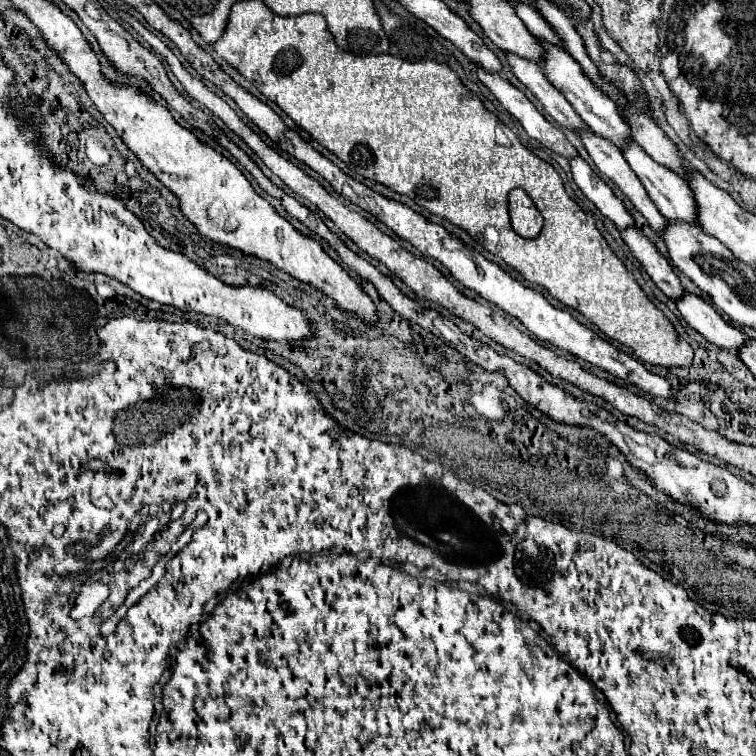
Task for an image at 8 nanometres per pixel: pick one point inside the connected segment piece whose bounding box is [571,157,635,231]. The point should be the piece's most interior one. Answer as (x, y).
(594, 188)

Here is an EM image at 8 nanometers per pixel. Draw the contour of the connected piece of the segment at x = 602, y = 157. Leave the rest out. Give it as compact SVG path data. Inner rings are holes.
M593 131L581 135L581 141L589 157L597 165L597 169L603 175L607 175L631 199L635 209L649 221L651 229L659 233L661 227L665 227L665 217L657 211L657 205L649 199L647 191L641 187L641 181L637 179L637 175L629 171L629 163L625 163L625 157L621 155L621 151L613 143L595 135Z

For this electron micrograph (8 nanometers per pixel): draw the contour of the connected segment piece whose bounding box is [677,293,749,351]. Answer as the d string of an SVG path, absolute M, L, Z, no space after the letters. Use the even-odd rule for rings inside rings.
M687 293L683 299L677 301L677 307L683 315L683 319L695 329L699 331L707 341L715 343L721 349L729 349L729 351L739 351L741 345L745 347L747 343L747 335L733 327L731 323L727 323L713 305L709 305L707 301L703 301L697 295Z

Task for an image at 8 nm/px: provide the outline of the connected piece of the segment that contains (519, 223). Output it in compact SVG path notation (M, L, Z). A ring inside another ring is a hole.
M523 189L509 193L509 215L515 233L521 237L537 237L543 229L543 215Z

